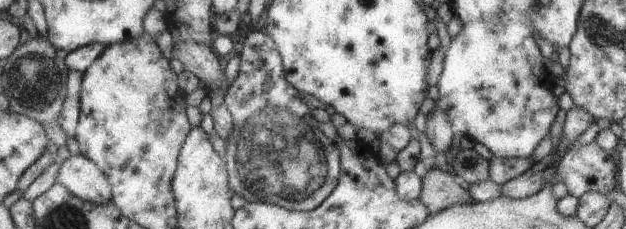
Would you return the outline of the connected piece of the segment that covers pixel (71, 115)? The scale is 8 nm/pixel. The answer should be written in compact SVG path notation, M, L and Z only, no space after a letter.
M68 70L66 96L61 113L56 121L67 137L74 137L74 131L78 122L80 114L80 83L82 79L81 72Z

